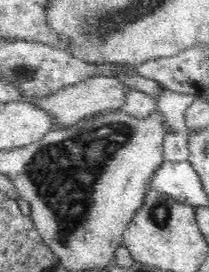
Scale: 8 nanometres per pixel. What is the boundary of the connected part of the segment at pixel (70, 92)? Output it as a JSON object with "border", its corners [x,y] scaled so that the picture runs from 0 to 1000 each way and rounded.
{"border":[[[464,279],[426,283],[426,290],[407,290],[388,305],[359,305],[359,313],[301,320],[273,342],[234,349],[234,360],[196,368],[158,360],[134,371],[249,423],[258,434],[254,467],[282,474],[330,463],[359,467],[397,438],[431,426],[584,404],[612,364],[617,327],[622,320],[589,309],[560,279]]]}

